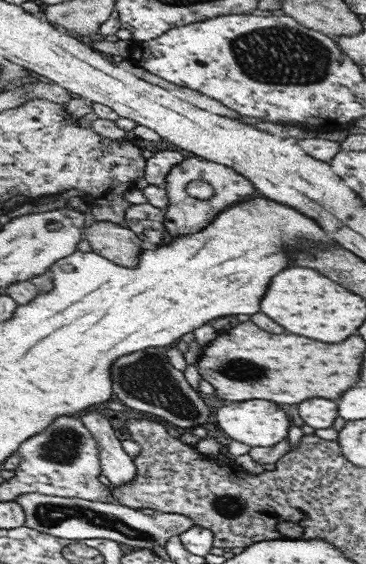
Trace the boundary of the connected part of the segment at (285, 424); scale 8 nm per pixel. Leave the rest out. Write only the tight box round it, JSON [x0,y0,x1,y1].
[214,399,290,447]

